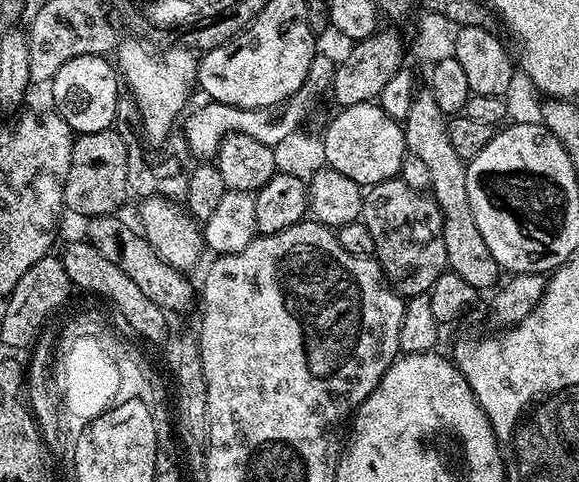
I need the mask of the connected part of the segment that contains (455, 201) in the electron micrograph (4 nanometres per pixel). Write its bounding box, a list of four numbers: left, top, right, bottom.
[402,89,502,289]

